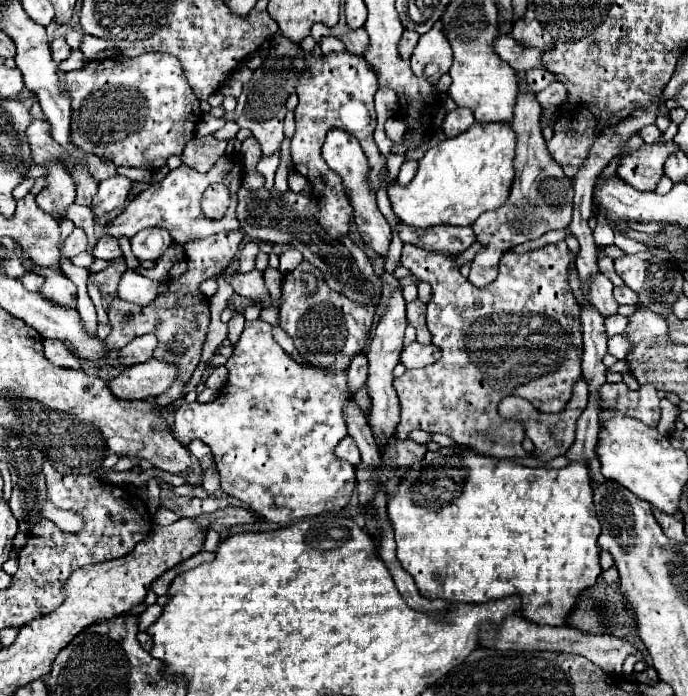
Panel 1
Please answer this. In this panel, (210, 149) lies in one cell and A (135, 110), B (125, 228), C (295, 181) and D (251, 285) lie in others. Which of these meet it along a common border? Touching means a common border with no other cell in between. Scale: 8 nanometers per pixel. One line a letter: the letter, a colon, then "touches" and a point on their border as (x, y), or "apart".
A: touches (186, 145)
B: touches (202, 172)
C: apart
D: apart

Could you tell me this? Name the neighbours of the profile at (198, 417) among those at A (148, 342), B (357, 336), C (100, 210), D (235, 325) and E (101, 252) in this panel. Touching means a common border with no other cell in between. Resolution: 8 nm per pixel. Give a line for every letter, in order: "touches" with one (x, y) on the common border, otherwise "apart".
A: apart
B: touches (327, 369)
C: apart
D: touches (241, 334)
E: apart

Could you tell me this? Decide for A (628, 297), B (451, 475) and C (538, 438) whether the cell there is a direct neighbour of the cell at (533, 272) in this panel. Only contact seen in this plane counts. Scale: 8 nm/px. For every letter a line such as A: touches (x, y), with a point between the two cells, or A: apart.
A: apart
B: touches (488, 455)
C: touches (532, 407)

